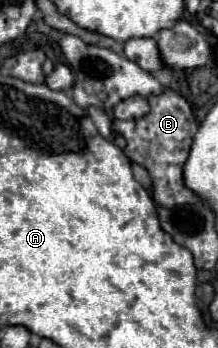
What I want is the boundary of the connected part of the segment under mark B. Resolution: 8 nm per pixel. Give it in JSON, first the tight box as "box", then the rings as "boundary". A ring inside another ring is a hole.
{"box":[112,90,200,206],"boundary":[[[164,90],[162,94],[148,96],[150,112],[144,118],[138,120],[114,120],[112,122],[112,138],[116,134],[122,134],[126,138],[124,154],[130,158],[130,162],[140,164],[148,170],[152,184],[154,184],[154,202],[158,206],[182,206],[182,204],[198,204],[200,198],[184,186],[182,168],[188,158],[192,138],[198,130],[198,124],[194,120],[190,104],[176,94],[174,90]],[[168,180],[170,180],[170,192],[168,192]]]}

